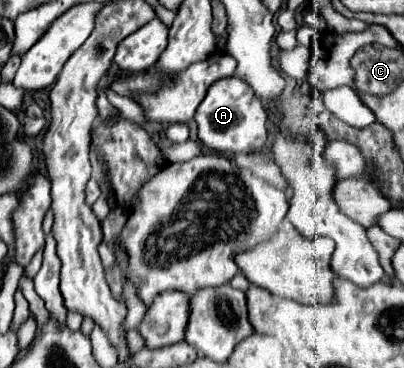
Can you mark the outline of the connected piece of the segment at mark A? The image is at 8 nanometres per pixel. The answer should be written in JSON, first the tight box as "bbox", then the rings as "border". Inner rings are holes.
{"bbox":[196,78,268,154],"border":[[[226,78],[222,82],[214,82],[210,86],[206,98],[200,102],[196,116],[198,124],[198,142],[212,152],[218,154],[252,154],[264,148],[268,132],[266,132],[266,112],[262,104],[250,94],[250,86],[238,82],[238,78]]]}

